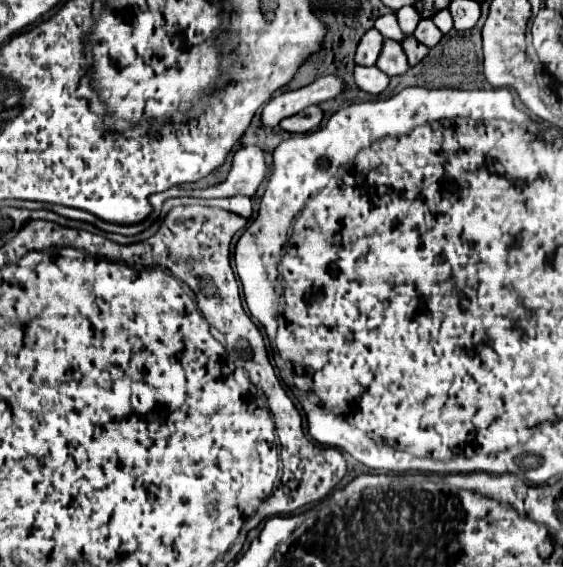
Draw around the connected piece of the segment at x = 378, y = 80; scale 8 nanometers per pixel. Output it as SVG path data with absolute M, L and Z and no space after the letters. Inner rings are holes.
M357 67L355 83L359 85L359 89L377 95L389 85L389 75L385 75L379 67Z

